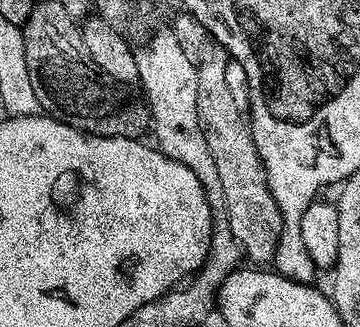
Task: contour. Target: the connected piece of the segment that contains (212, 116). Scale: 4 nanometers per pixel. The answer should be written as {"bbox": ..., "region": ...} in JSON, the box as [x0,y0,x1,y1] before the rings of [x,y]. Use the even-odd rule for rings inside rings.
{"bbox":[179,31,282,264],"region":[[[188,31],[179,38],[179,45],[188,61],[197,67],[197,122],[204,135],[208,151],[216,166],[217,186],[222,191],[226,207],[226,224],[237,239],[243,256],[249,261],[269,264],[275,255],[276,243],[282,230],[282,216],[272,193],[267,187],[266,169],[248,127],[242,126],[234,99],[222,81],[224,73],[223,53],[226,49],[213,38],[204,38],[196,32]]]}

